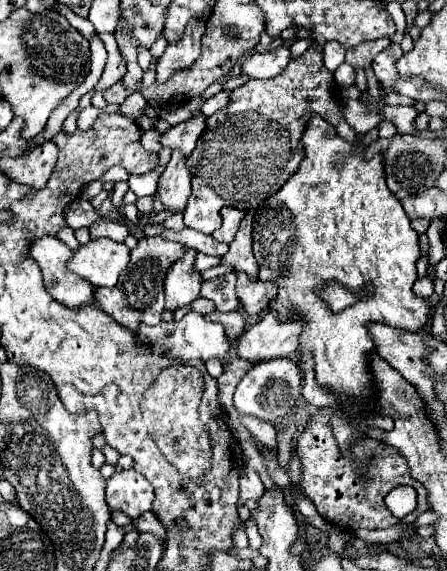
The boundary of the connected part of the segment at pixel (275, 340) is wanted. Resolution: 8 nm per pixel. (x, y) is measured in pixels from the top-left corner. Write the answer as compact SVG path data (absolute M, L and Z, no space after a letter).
M269 311L237 339L237 355L249 363L289 357L297 351L301 331L303 323L299 319L283 323L277 311Z

